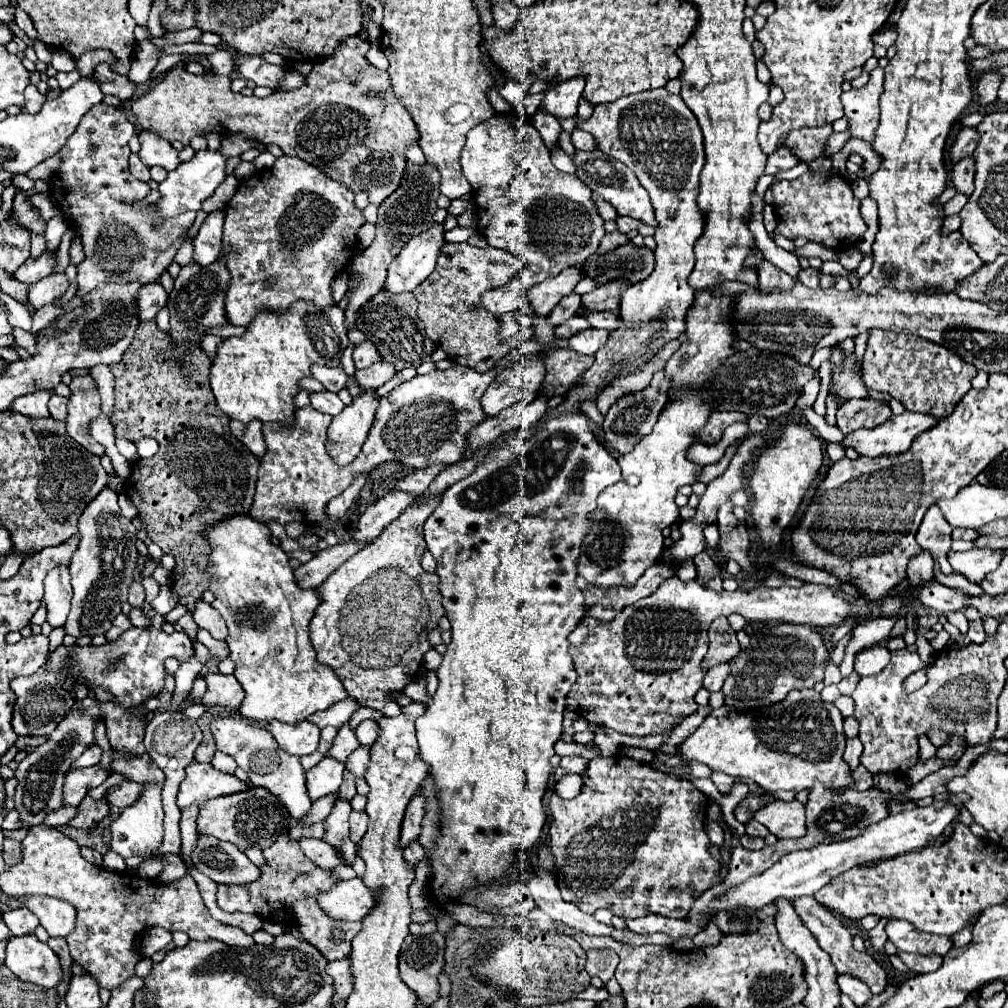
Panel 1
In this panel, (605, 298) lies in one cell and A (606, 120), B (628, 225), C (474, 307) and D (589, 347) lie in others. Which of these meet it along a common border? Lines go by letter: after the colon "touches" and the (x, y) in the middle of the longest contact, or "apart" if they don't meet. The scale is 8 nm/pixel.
A: touches (622, 295)
B: apart
C: apart
D: apart

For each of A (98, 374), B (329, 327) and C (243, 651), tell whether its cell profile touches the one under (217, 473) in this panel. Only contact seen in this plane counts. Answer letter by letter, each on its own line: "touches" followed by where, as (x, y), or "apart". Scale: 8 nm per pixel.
A: touches (113, 389)
B: touches (214, 395)
C: touches (206, 543)

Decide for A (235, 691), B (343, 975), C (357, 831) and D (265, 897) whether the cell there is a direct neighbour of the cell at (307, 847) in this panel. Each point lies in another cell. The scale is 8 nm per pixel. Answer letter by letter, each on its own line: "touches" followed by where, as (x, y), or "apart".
A: apart
B: apart
C: apart
D: touches (309, 858)

